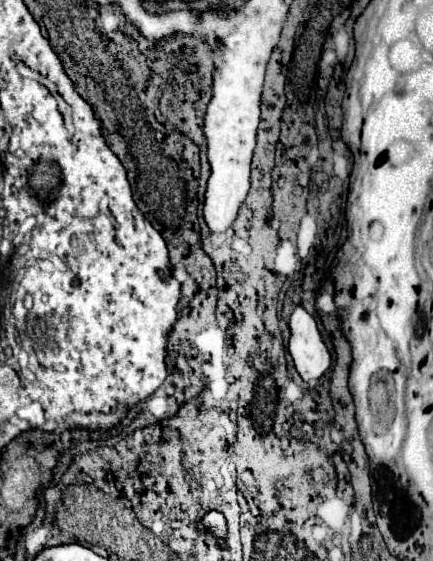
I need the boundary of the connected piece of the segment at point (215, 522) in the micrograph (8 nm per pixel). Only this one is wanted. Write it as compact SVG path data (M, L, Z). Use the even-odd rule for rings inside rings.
M209 511L209 513L203 517L203 523L205 523L205 527L207 527L213 535L217 535L217 537L221 537L221 539L227 537L227 527L225 527L225 517L223 517L223 513L219 513L219 511Z

